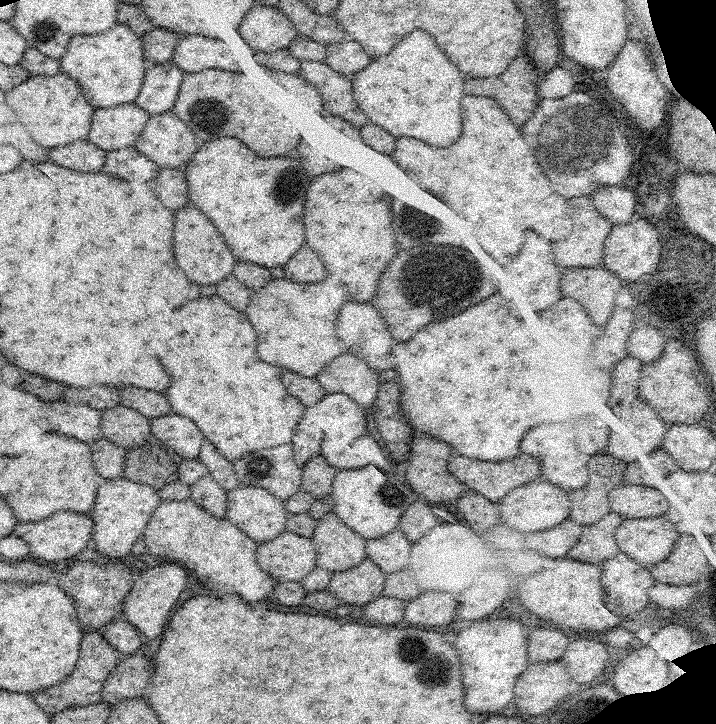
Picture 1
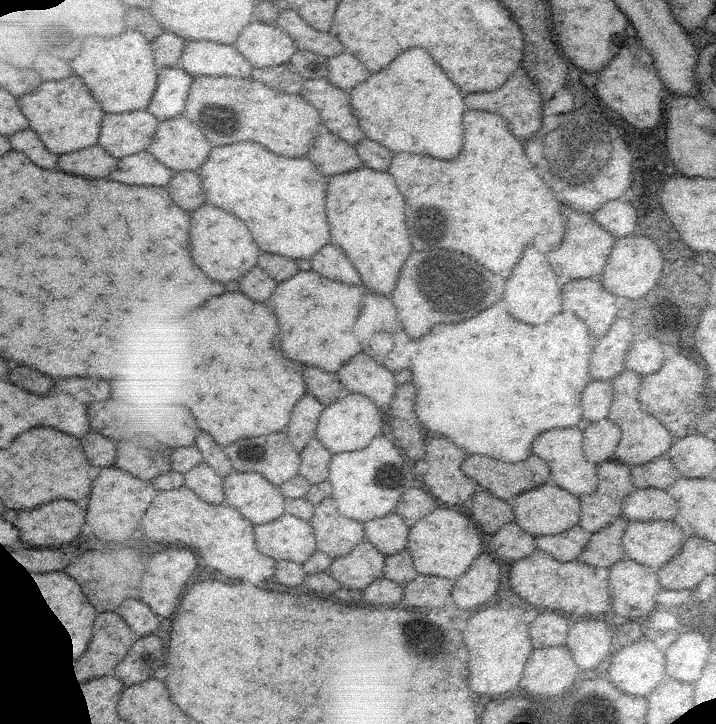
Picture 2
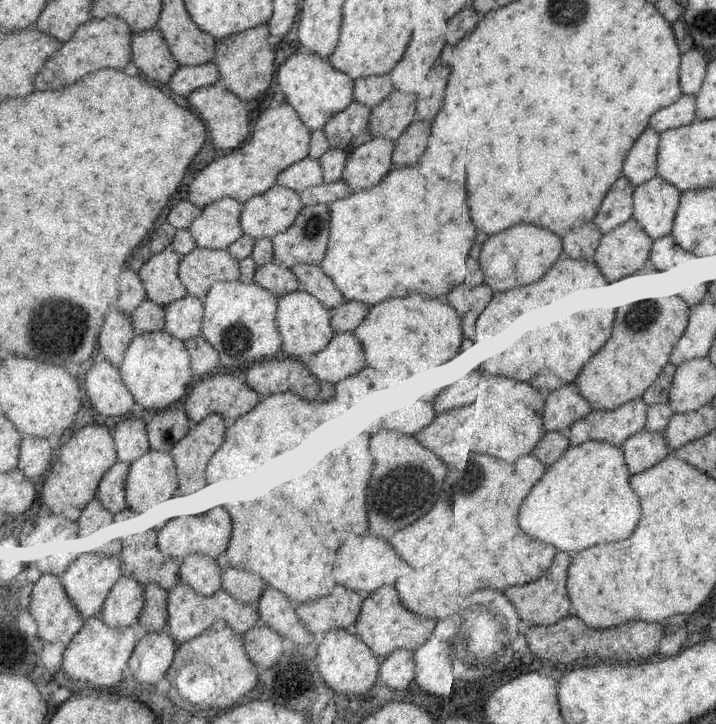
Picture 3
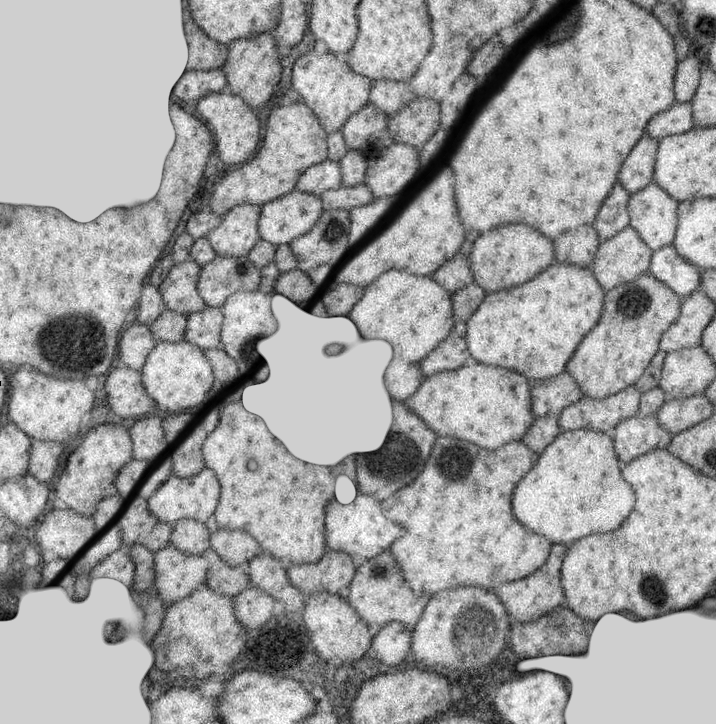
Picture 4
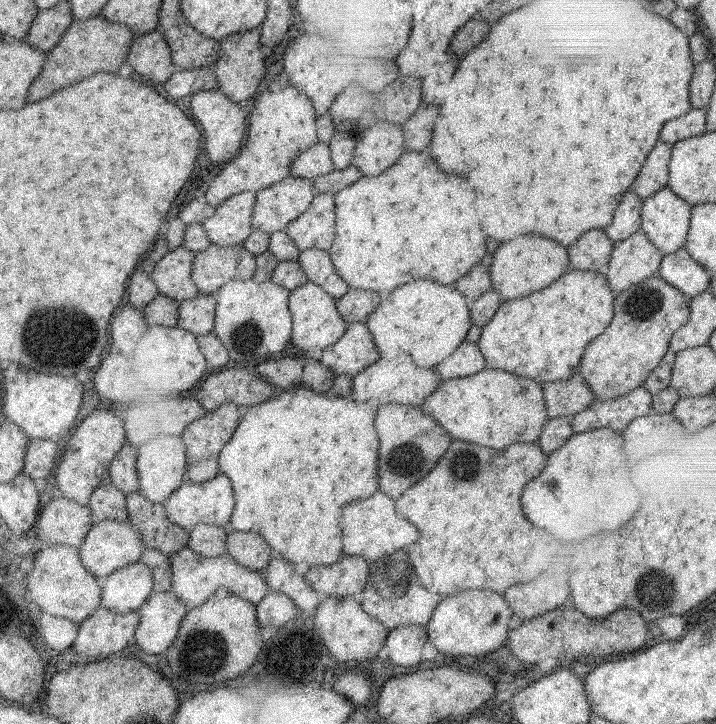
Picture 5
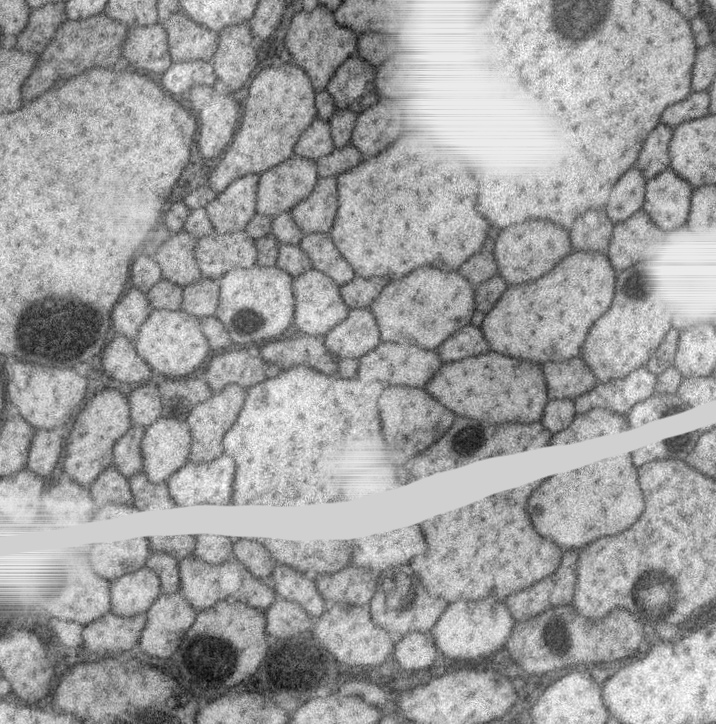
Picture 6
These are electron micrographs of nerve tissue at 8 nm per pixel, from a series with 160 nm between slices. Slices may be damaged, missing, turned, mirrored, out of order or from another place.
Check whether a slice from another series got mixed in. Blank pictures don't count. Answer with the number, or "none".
none

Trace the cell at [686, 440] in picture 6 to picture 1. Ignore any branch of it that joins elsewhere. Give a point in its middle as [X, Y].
[347, 57]

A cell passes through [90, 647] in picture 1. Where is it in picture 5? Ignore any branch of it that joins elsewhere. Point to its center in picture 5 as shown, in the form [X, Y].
[191, 50]

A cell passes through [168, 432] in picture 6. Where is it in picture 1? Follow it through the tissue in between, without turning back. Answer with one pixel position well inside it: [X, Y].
[536, 504]

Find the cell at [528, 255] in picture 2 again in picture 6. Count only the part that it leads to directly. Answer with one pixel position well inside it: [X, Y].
[383, 539]

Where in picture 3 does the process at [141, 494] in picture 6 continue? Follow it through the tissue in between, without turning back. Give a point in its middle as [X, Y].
[142, 558]

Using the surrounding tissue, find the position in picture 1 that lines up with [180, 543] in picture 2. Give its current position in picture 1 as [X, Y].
[177, 562]

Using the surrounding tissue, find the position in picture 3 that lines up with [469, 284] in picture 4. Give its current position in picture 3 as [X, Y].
[481, 281]

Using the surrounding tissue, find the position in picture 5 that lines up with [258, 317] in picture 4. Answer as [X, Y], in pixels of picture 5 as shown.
[248, 308]

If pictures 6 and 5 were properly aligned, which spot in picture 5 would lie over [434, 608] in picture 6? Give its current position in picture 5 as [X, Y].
[432, 595]

